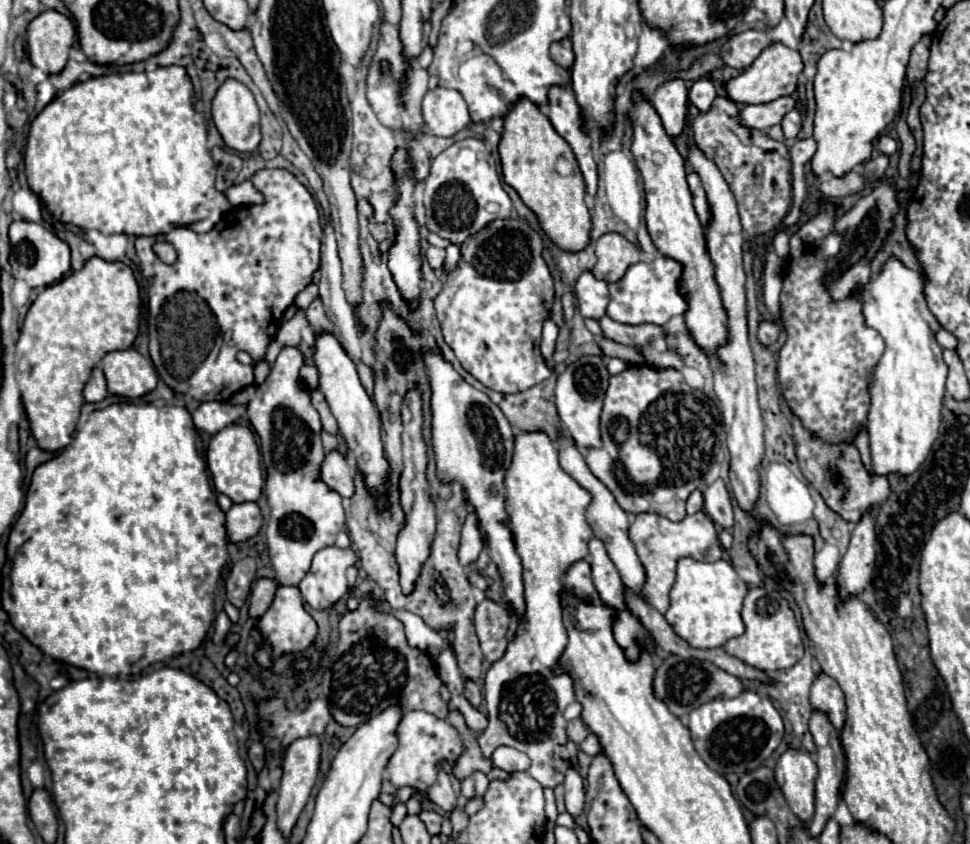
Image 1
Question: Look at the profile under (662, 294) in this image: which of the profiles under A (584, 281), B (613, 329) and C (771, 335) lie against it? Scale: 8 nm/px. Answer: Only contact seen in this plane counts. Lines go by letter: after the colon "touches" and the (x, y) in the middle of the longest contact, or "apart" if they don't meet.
A: touches (608, 299)
B: touches (631, 324)
C: apart

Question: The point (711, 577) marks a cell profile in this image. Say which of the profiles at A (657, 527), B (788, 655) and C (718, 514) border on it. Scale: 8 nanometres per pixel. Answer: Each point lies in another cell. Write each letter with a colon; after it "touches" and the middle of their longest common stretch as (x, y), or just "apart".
A: touches (675, 574)
B: touches (742, 620)
C: apart

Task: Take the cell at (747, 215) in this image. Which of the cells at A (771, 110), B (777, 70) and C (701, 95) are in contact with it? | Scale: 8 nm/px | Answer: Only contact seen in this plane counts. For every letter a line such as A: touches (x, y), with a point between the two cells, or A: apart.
A: touches (744, 125)
B: touches (733, 100)
C: touches (709, 106)

